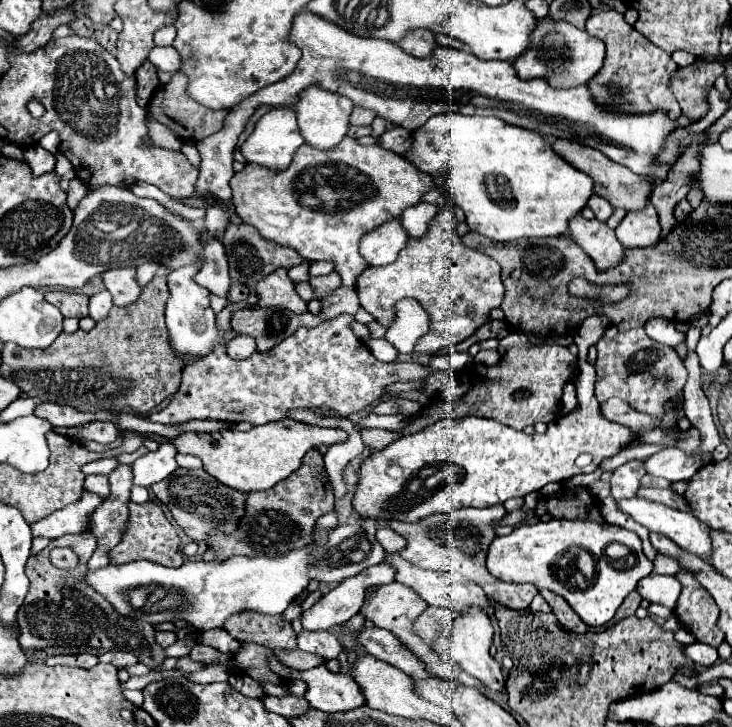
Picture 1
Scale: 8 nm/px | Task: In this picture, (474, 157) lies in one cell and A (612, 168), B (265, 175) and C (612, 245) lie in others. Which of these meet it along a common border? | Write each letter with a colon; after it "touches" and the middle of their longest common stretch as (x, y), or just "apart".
A: touches (573, 166)
B: touches (418, 168)
C: touches (569, 221)

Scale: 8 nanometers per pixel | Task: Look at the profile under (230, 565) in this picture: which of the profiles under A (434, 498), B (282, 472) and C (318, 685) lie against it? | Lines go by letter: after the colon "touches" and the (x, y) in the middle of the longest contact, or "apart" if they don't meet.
A: touches (367, 517)
B: apart
C: apart

